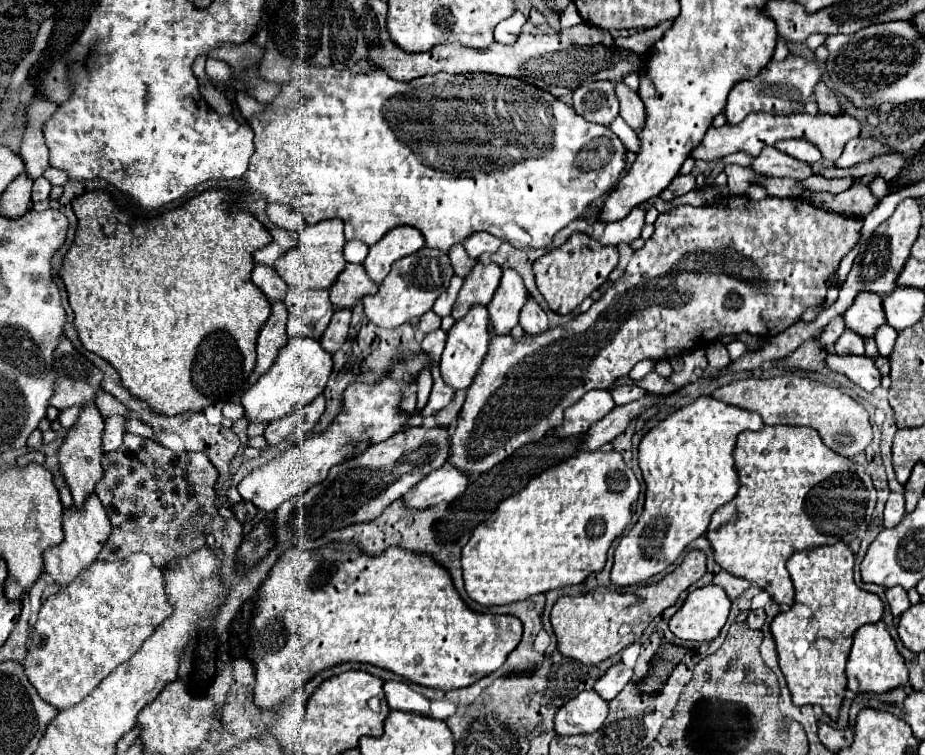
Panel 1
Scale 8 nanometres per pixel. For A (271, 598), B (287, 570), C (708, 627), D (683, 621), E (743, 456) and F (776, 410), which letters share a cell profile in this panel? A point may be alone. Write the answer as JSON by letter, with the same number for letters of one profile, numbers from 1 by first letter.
{"A":1,"B":1,"C":2,"D":2,"E":3,"F":4}

